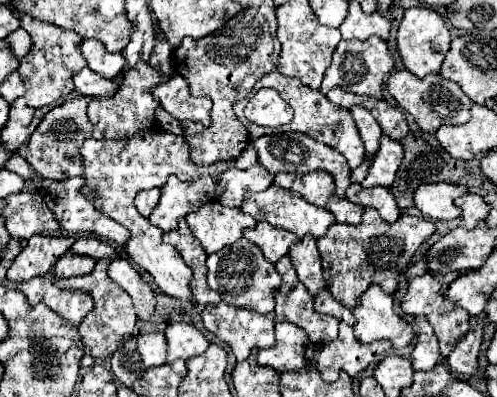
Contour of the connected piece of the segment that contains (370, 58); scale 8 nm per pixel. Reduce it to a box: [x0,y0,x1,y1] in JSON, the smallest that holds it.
[320,37,394,99]

